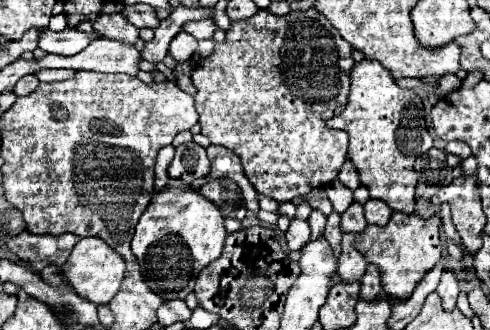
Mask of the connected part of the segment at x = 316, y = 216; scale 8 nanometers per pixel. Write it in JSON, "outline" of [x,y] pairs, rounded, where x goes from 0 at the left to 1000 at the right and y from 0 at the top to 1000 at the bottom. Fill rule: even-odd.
{"outline":[[[637,636],[633,661],[629,661],[629,679],[637,691],[637,727],[649,727],[661,703],[661,679],[665,679],[665,655],[653,642],[653,636]]]}

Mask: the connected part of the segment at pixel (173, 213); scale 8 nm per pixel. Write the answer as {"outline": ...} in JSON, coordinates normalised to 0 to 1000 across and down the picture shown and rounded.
{"outline":[[[351,545],[347,558],[343,576],[310,594],[269,721],[269,764],[282,782],[290,836],[298,836],[302,873],[335,909],[376,903],[396,873],[408,818],[453,770],[465,715],[445,624],[412,606],[408,582],[388,576],[380,558]]]}

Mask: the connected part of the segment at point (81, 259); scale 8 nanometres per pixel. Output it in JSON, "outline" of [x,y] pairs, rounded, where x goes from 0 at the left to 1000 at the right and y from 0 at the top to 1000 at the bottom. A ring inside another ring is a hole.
{"outline":[[[192,715],[163,721],[159,739],[151,745],[143,782],[127,806],[127,830],[131,830],[135,855],[151,873],[151,885],[171,909],[192,915],[196,927],[220,921],[229,909],[229,897],[245,873],[245,855],[253,842],[253,818],[257,818],[253,788],[245,788],[245,776],[237,776],[237,764],[229,764],[229,752],[220,752],[220,739],[212,739],[212,727],[192,721]]]}

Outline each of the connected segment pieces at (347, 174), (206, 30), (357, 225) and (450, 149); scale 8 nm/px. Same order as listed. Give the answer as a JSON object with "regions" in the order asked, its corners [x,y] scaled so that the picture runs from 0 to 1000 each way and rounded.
{"regions":[[[[706,485],[706,509],[690,527],[690,545],[694,545],[694,558],[702,558],[702,564],[706,564],[706,570],[714,570],[714,576],[727,576],[727,570],[735,564],[731,527],[727,527],[722,497],[718,497],[714,485]]],[[[392,61],[376,73],[376,97],[392,103],[400,121],[416,121],[433,115],[433,103],[441,97],[441,73],[437,61]]],[[[718,612],[714,630],[694,655],[698,709],[706,709],[706,703],[739,703],[747,685],[751,679],[743,667],[743,642],[739,642],[739,624],[731,612]]],[[[914,430],[910,448],[906,448],[906,461],[910,467],[931,467],[943,485],[951,485],[959,473],[959,448],[947,430]]]]}

